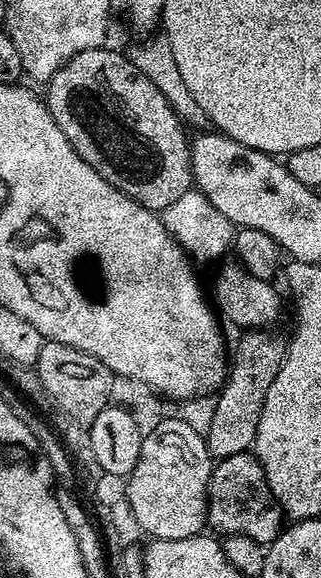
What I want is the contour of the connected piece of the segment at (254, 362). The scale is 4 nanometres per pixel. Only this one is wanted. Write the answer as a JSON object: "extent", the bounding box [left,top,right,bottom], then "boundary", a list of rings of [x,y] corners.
{"extent":[206,328,285,460],"boundary":[[[261,328],[239,335],[236,355],[230,358],[230,376],[225,377],[224,385],[215,395],[212,423],[206,429],[208,455],[214,460],[246,454],[253,449],[262,404],[266,404],[266,392],[270,392],[270,384],[274,384],[274,376],[278,376],[278,368],[284,363],[285,339],[270,331]]]}

